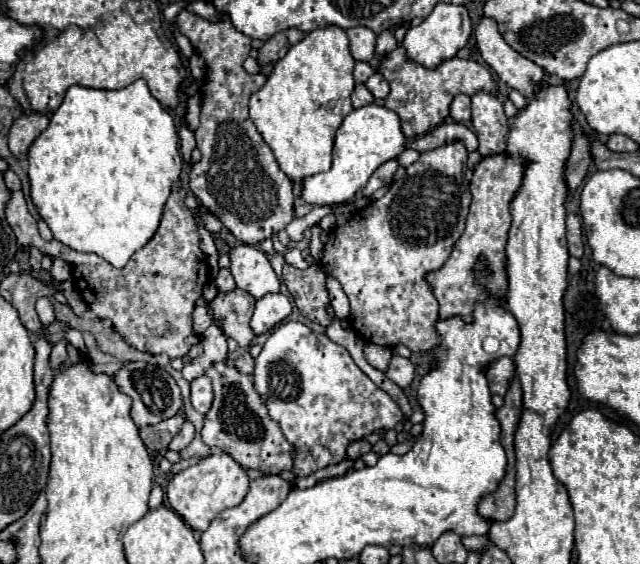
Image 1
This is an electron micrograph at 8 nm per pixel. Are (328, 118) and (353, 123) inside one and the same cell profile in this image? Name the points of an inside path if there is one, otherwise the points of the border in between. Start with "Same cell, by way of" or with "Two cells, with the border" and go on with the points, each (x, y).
Two cells, with the border (299, 189), (303, 186), (306, 178), (330, 170), (333, 162), (336, 132), (340, 129), (344, 118), (355, 109)

